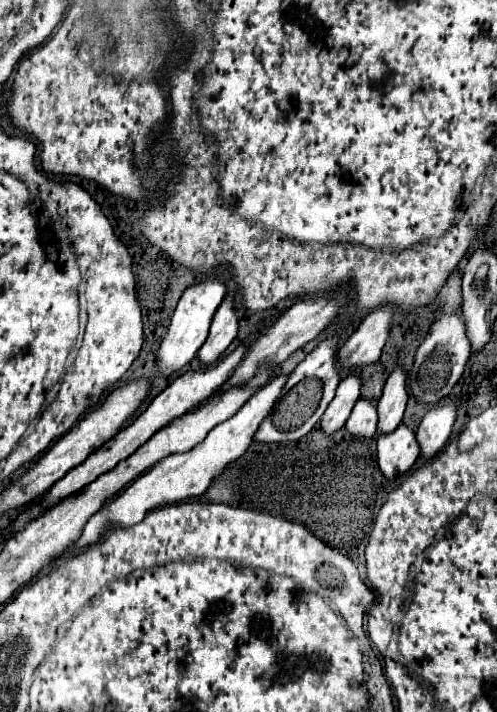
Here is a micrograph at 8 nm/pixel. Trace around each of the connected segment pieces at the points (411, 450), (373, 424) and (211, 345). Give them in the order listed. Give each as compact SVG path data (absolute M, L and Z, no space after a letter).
M399 425L389 435L379 435L377 439L377 463L389 481L397 475L407 473L419 457L419 445L415 433L407 425Z
M357 401L347 423L345 429L353 435L353 437L373 437L377 433L377 407L375 401Z
M227 297L219 305L219 309L213 317L209 337L203 343L203 349L199 349L199 353L197 353L197 359L201 361L201 365L205 365L205 367L213 365L223 355L223 351L231 345L235 335L237 335L237 317L235 317L235 309L233 309L233 299Z

